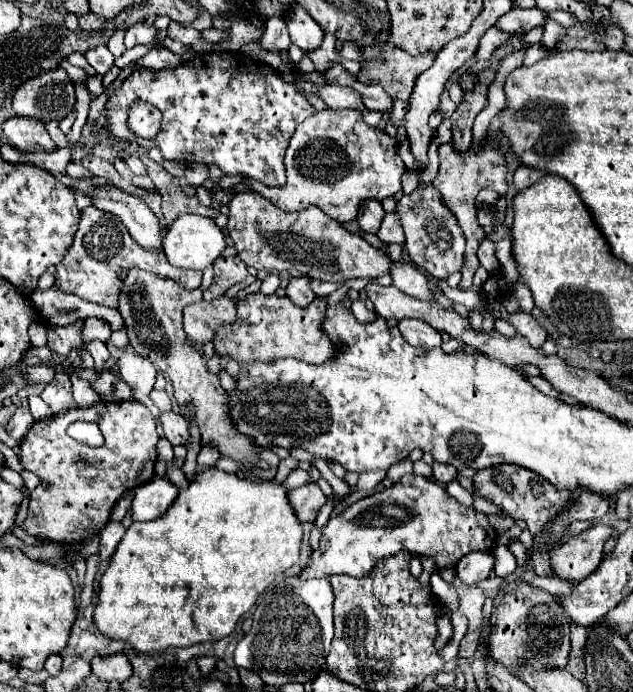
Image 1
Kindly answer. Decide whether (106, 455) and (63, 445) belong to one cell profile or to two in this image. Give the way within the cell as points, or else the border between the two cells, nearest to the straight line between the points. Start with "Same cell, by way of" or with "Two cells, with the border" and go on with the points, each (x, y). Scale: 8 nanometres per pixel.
Same cell, by way of (84, 449)

